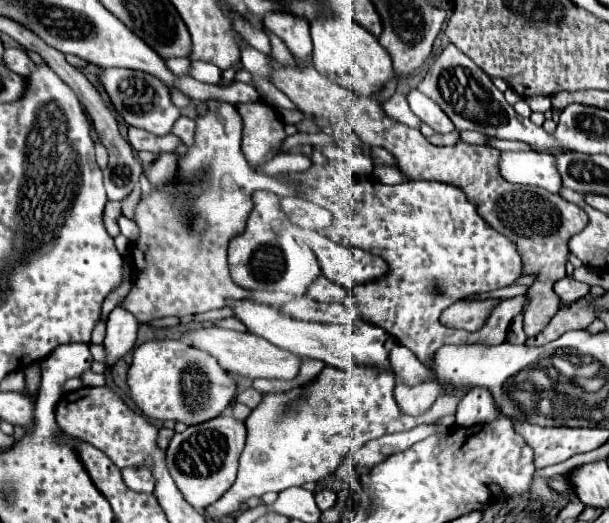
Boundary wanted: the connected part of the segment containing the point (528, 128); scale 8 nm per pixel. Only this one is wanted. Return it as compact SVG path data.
M445 48L427 70L425 80L417 86L417 90L437 102L459 130L477 130L485 136L495 136L503 140L523 140L537 150L557 146L557 138L535 126L529 118L519 116L515 108L505 100L503 92L495 88L491 78L459 48Z

